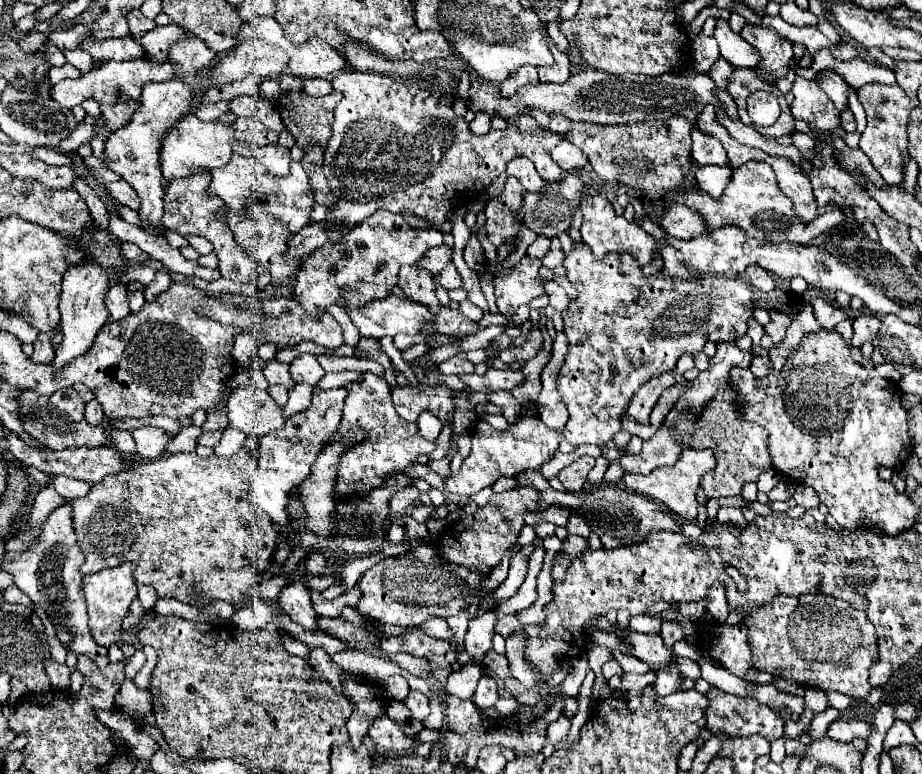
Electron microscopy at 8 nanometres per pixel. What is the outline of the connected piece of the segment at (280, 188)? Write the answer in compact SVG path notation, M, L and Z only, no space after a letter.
M234 155L228 161L228 165L216 169L214 173L210 173L210 177L212 177L212 181L208 185L208 191L218 195L232 213L240 213L242 209L246 209L250 205L264 205L268 215L272 215L278 221L282 221L284 225L288 225L290 235L294 235L296 231L300 231L302 227L308 225L308 215L314 207L314 193L308 183L308 175L300 163L292 163L288 177L276 179L256 159Z

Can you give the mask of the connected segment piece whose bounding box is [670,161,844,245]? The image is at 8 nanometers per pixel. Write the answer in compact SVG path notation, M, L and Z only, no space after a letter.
M748 161L732 171L730 183L726 185L724 193L720 199L712 199L706 191L702 191L698 185L680 185L674 195L670 195L672 205L686 205L694 209L702 219L706 221L706 227L710 231L718 229L720 225L736 225L746 231L748 237L752 239L764 239L772 243L796 243L796 245L806 245L812 237L831 231L842 223L844 214L842 210L833 210L823 215L818 215L812 223L802 223L796 219L792 201L784 197L778 189L774 171L770 169L768 163L760 161Z

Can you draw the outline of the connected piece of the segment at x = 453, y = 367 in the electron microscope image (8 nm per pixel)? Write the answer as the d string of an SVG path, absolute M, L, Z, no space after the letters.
M458 353L452 359L440 363L440 373L444 375L464 375L464 373L474 373L474 365L466 359L466 353Z

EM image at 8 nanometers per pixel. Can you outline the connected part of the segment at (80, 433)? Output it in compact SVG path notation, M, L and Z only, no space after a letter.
M22 389L22 393L20 393L20 419L24 421L24 431L28 431L30 437L34 437L42 445L56 449L56 451L68 449L68 447L98 447L98 445L106 443L104 427L94 427L86 421L80 421L80 423L72 421L66 413L52 407L48 397L44 397L32 389Z

